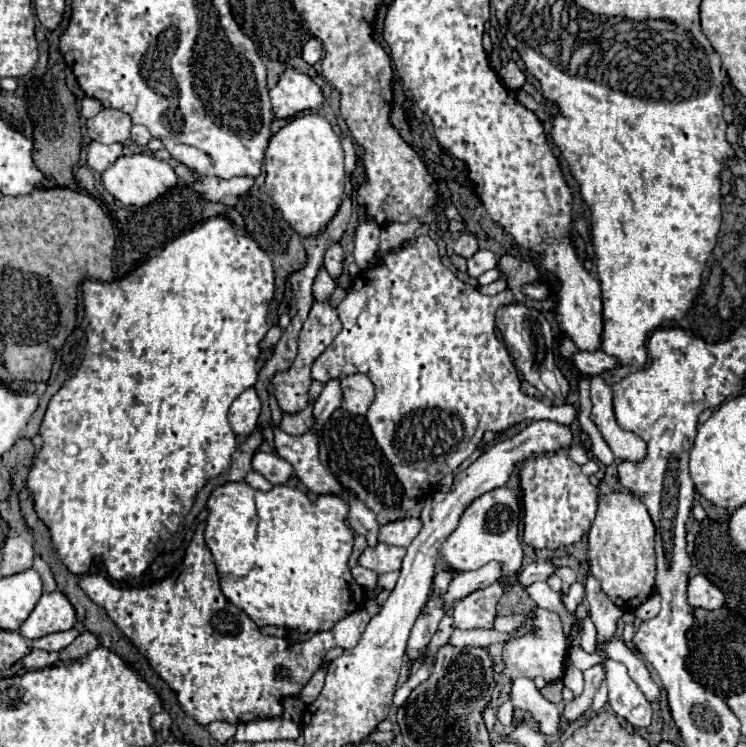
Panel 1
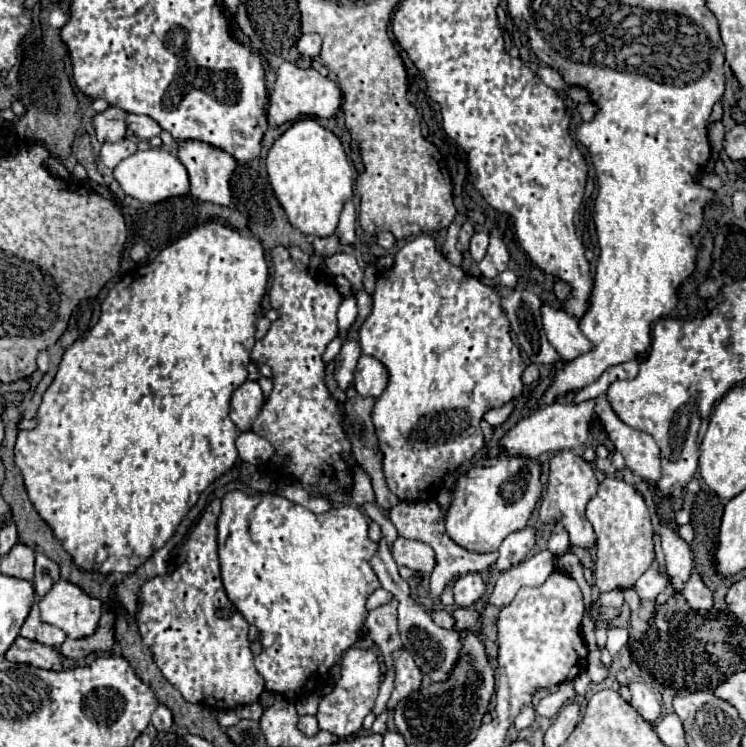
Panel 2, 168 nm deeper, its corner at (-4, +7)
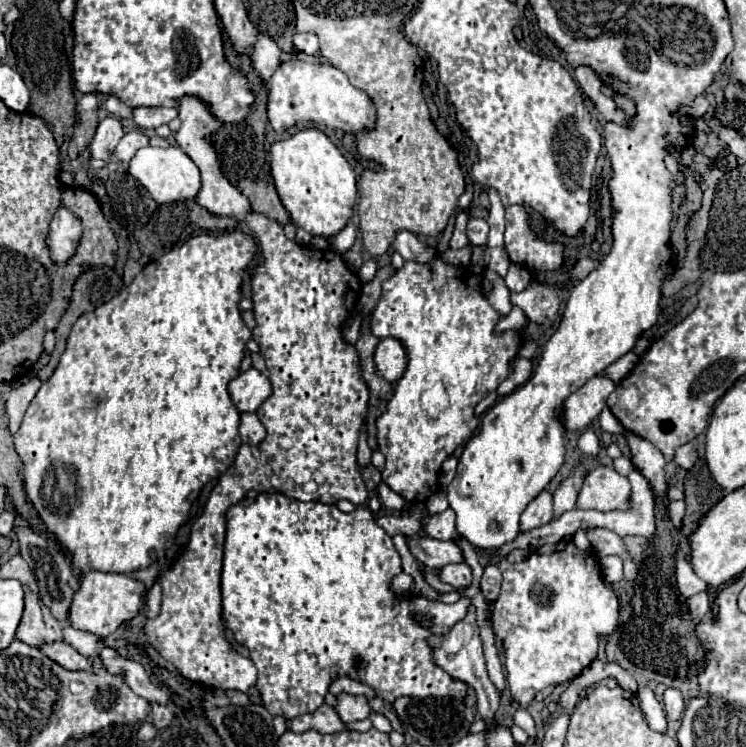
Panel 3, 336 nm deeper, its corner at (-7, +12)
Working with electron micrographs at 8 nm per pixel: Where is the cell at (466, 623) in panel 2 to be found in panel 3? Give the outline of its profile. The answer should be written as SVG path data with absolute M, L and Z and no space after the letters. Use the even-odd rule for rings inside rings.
M261 492L257 496L257 500L253 502L237 502L235 506L229 508L227 512L227 538L225 538L225 558L223 558L223 576L221 576L221 592L223 592L223 618L227 628L231 628L237 636L237 642L249 648L249 656L257 666L259 678L257 678L257 688L261 692L263 698L263 706L269 708L271 714L283 714L289 720L305 714L305 712L313 712L315 708L319 708L323 704L323 696L327 694L329 684L339 678L339 676L349 676L353 680L361 680L367 686L371 686L387 704L393 704L399 696L411 696L411 698L427 698L427 696L453 696L453 698L463 698L465 696L465 684L453 680L447 672L443 672L441 668L437 668L431 662L431 648L427 646L427 638L431 632L435 634L445 634L451 626L455 626L459 620L463 620L467 616L467 610L471 606L469 598L461 598L455 604L443 604L443 602L429 602L421 596L411 596L409 598L401 598L401 596L393 596L393 592L389 592L389 580L401 572L401 558L391 542L391 536L385 534L377 524L373 514L363 508L357 506L357 510L345 514L341 512L335 504L321 504L321 502L299 502L293 500L285 494L271 494L271 492ZM411 612L419 612L423 616L427 616L433 626L429 630L417 626L411 620Z

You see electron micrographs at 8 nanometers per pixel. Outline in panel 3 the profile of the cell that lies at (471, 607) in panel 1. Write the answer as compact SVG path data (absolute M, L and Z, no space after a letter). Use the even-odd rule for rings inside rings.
M461 562L461 564L449 564L449 566L441 568L439 578L443 582L451 584L453 588L465 588L465 586L471 584L473 574L471 574L471 568L465 562Z

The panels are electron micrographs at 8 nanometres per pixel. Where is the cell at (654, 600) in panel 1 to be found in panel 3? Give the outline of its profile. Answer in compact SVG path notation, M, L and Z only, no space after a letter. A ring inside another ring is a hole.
M699 592L699 594L691 596L691 598L687 600L687 604L689 604L689 612L691 612L691 616L693 616L697 622L709 612L709 606L711 606L707 592Z

